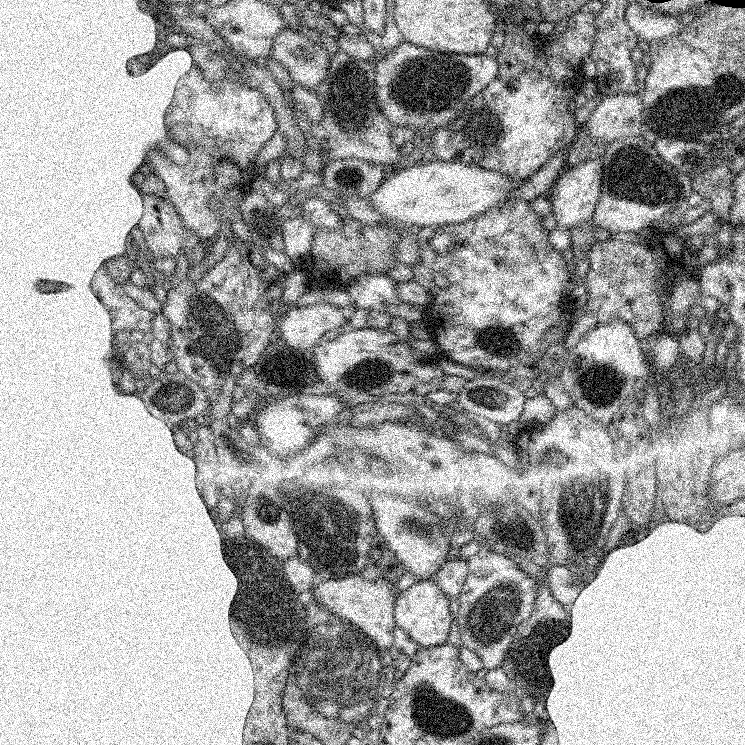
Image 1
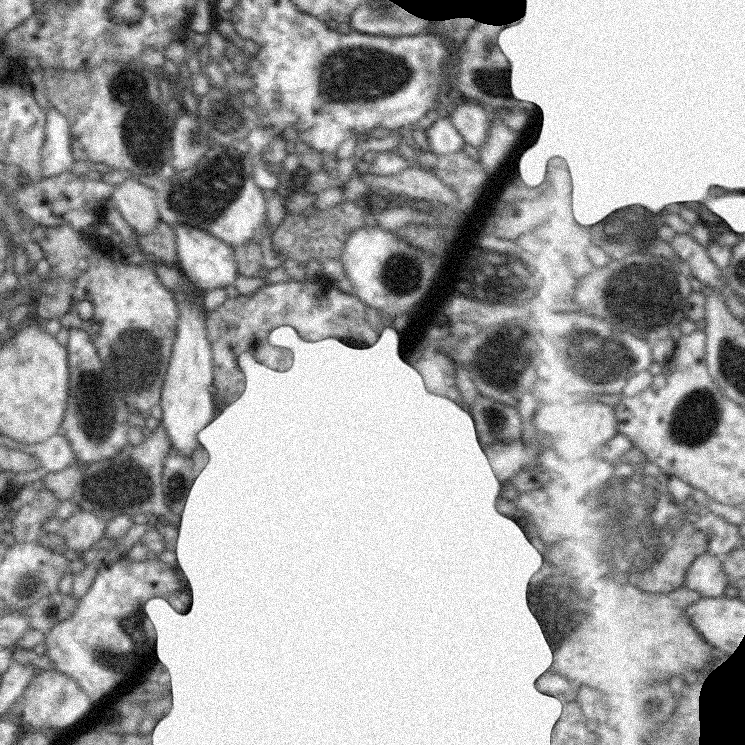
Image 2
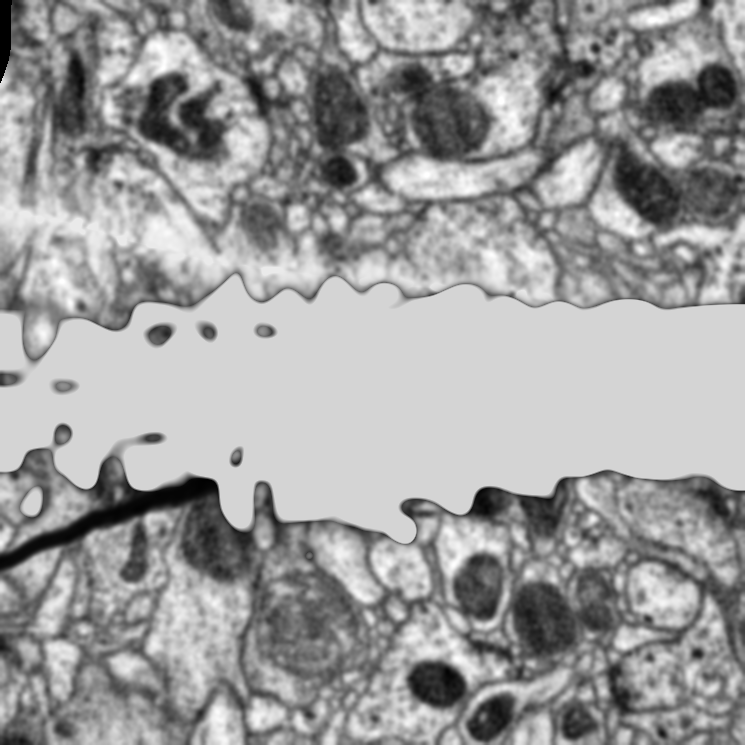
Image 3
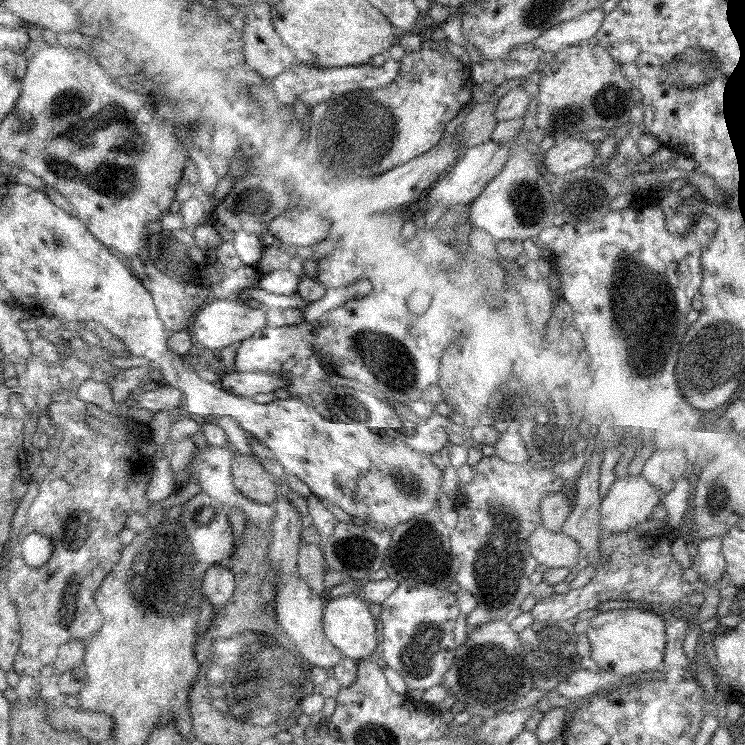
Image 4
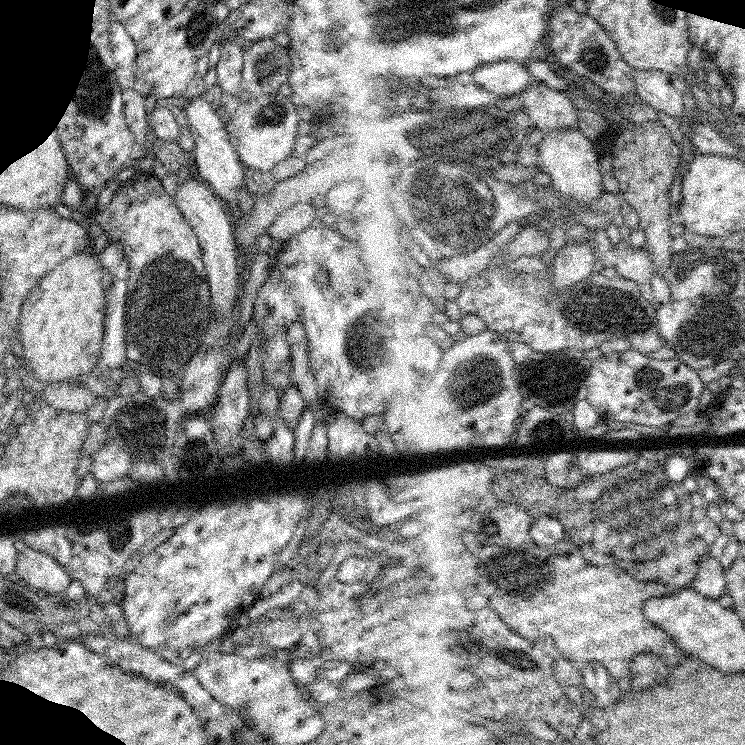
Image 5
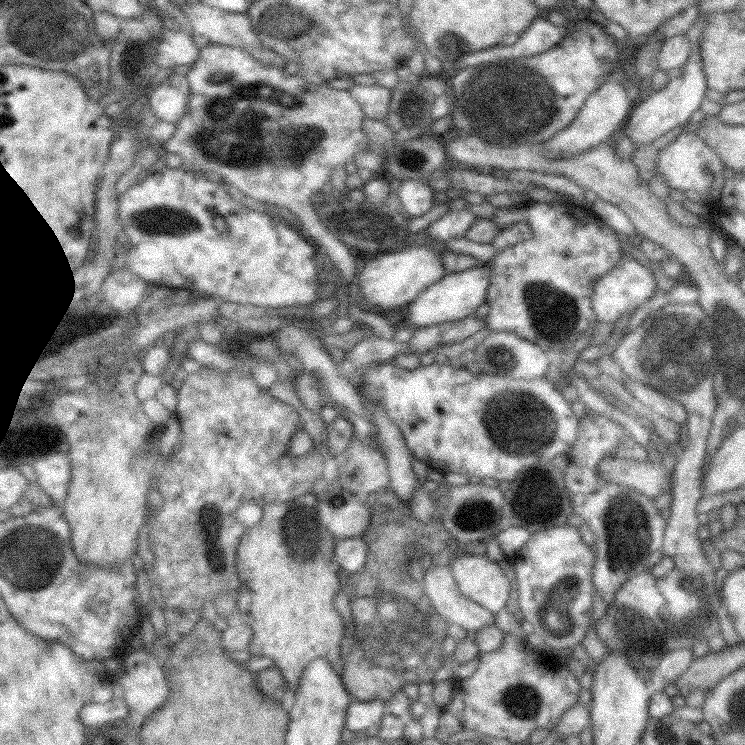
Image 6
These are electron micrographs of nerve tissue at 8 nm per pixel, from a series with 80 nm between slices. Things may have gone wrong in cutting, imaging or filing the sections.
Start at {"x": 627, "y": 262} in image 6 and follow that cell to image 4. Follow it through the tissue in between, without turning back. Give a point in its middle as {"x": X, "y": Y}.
{"x": 468, "y": 375}

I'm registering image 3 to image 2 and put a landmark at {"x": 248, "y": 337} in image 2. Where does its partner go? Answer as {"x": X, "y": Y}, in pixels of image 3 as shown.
{"x": 485, "y": 234}

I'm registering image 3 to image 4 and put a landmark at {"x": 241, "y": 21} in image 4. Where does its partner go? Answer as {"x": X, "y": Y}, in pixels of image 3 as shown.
{"x": 337, "y": 14}

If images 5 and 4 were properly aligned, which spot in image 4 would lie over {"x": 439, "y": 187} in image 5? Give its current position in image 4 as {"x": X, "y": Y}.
{"x": 529, "y": 412}

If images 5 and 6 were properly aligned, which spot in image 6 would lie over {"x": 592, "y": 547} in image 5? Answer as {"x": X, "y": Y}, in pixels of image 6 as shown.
{"x": 350, "y": 601}

